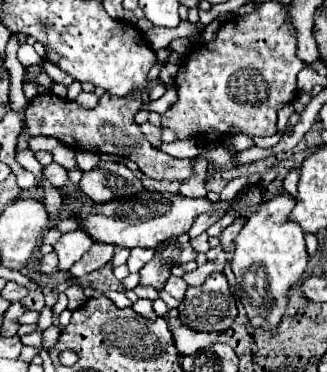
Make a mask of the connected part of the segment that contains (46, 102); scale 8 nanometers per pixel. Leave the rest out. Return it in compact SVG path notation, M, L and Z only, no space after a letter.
M38 94L38 110L26 110L26 132L18 138L18 150L28 148L28 136L54 136L62 142L66 142L72 150L90 150L98 154L116 154L124 156L138 164L138 168L154 180L166 180L166 182L182 182L192 176L192 160L180 160L172 158L160 150L156 150L140 132L140 126L134 122L134 116L138 114L142 106L140 94L130 94L128 98L116 98L114 94L104 94L96 108L88 110L82 106L76 106L70 100L52 96L52 94Z

